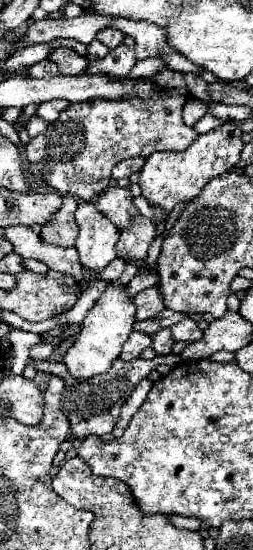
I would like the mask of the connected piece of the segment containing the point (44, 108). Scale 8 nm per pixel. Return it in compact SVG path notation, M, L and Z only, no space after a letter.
M55 99L53 101L45 101L45 103L41 103L37 107L37 117L41 117L47 123L53 123L59 117L59 113L65 111L67 107L69 107L69 103L65 103L65 101L55 101Z

